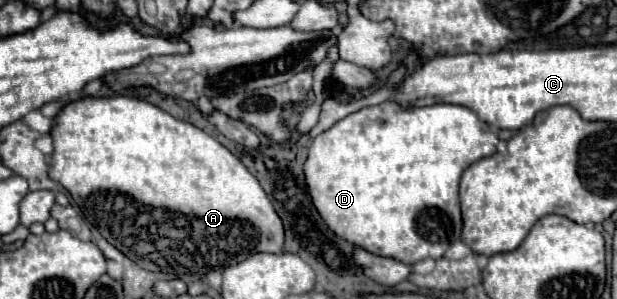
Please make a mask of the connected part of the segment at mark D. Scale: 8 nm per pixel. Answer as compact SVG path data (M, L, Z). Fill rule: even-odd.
M385 101L345 117L315 137L303 171L313 205L335 235L373 255L415 265L427 257L441 259L449 245L459 241L463 227L457 193L461 173L473 161L493 155L497 143L491 127L463 105L401 107L395 101Z

